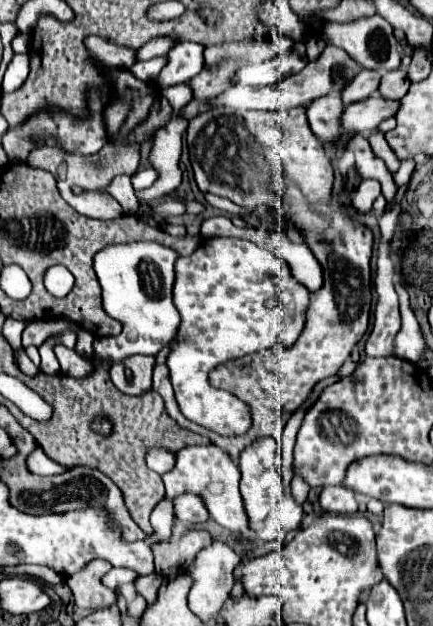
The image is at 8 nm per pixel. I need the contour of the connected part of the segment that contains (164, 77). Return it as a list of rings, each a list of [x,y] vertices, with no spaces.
[[[182,42],[176,44],[168,52],[168,64],[162,68],[158,80],[162,88],[176,86],[182,82],[188,82],[204,68],[204,46],[198,42]]]

